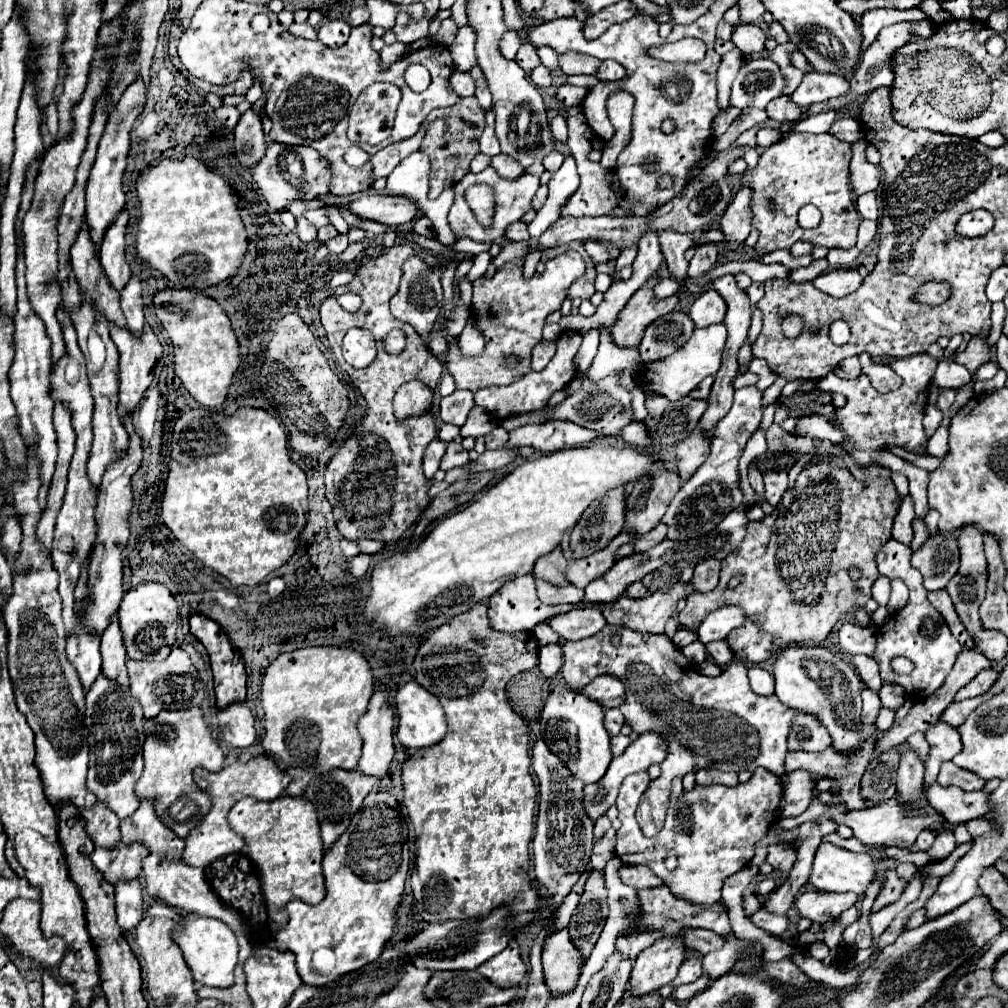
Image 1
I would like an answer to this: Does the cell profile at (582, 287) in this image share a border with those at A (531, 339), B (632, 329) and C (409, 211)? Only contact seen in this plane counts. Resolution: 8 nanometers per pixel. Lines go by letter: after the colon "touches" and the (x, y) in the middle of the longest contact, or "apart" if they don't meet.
A: touches (580, 275)
B: apart
C: apart

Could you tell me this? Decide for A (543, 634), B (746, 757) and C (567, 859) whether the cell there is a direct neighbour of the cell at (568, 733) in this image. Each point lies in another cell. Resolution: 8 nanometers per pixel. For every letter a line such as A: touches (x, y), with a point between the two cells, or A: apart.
A: apart
B: touches (571, 686)
C: touches (562, 760)

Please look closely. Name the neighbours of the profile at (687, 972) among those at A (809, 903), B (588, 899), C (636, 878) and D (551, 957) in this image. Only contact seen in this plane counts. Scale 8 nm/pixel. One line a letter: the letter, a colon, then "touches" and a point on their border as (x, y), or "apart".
A: apart
B: apart
C: apart
D: apart

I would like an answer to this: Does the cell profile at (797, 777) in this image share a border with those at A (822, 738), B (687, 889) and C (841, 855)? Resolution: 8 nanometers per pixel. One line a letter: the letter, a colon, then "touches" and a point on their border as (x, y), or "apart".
A: apart
B: touches (782, 798)
C: apart

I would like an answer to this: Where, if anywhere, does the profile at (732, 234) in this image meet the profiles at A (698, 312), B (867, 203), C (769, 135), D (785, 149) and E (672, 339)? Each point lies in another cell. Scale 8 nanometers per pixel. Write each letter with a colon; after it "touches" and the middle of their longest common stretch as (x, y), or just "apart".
A: apart
B: apart
C: apart
D: touches (750, 204)
E: apart

